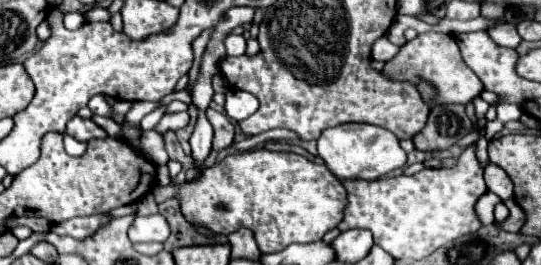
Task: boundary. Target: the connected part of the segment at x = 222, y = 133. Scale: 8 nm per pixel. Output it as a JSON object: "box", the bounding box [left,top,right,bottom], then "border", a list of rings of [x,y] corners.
{"box":[206,109,235,151],"border":[[[207,109],[206,115],[213,126],[214,137],[212,149],[220,151],[229,147],[234,141],[235,129],[227,116],[213,109]]]}

